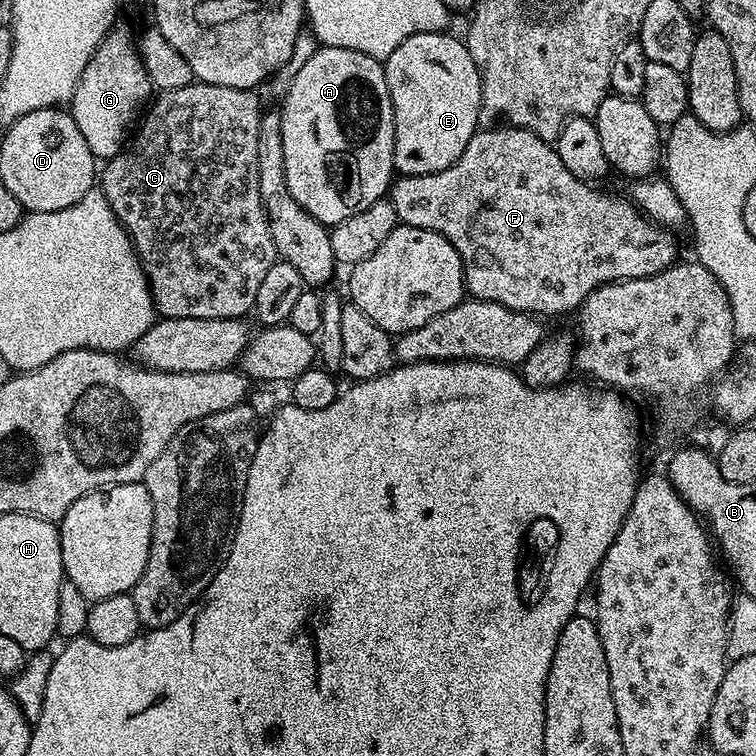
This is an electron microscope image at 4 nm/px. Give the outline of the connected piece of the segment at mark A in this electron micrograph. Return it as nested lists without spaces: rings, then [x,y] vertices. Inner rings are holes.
[[[321,47],[294,74],[290,90],[284,95],[280,113],[282,154],[286,158],[286,186],[302,206],[318,222],[331,226],[346,218],[354,218],[366,206],[385,199],[394,183],[394,110],[381,61],[361,52],[345,48]]]

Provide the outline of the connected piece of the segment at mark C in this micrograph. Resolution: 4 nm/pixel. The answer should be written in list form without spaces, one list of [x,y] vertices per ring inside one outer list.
[[[199,82],[187,84],[178,90],[160,92],[157,97],[156,105],[154,105],[154,100],[151,107],[147,109],[149,112],[144,125],[142,125],[143,120],[139,125],[140,133],[138,133],[139,128],[135,133],[136,141],[134,141],[134,136],[123,152],[111,157],[105,163],[108,164],[105,168],[103,165],[102,175],[98,180],[99,187],[114,210],[116,221],[128,231],[128,236],[132,239],[132,245],[136,248],[136,256],[140,259],[140,265],[144,268],[148,285],[152,291],[152,302],[161,317],[218,318],[219,320],[238,320],[247,317],[247,312],[249,315],[256,307],[262,277],[278,259],[274,238],[270,234],[268,215],[264,212],[264,203],[258,190],[258,130],[262,115],[262,101],[255,91],[247,88],[214,86]]]

